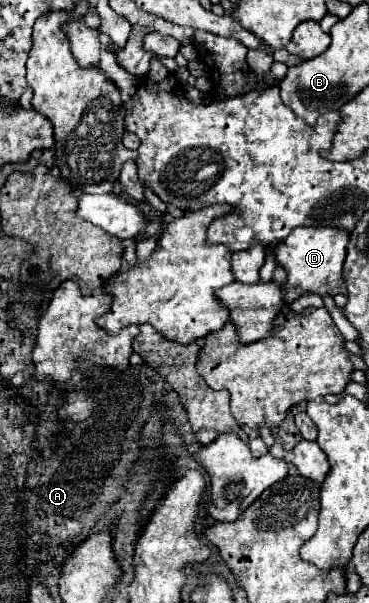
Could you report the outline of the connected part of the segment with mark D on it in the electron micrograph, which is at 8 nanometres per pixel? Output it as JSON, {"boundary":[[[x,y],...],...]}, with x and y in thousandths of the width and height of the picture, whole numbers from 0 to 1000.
{"boundary":[[[799,378],[767,401],[751,401],[740,421],[745,434],[778,451],[767,471],[767,498],[789,504],[821,484],[854,484],[864,491],[940,488],[930,464],[930,431],[946,388],[919,378]]]}

